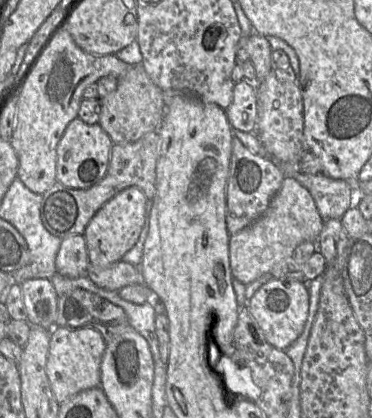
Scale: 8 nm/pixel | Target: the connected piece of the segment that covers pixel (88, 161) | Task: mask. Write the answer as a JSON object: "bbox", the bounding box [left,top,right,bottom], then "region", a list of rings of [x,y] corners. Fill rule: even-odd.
{"bbox":[57,118,114,189],"region":[[[80,118],[72,120],[57,145],[57,182],[72,189],[87,189],[98,184],[108,170],[114,143],[99,124],[88,125]]]}

